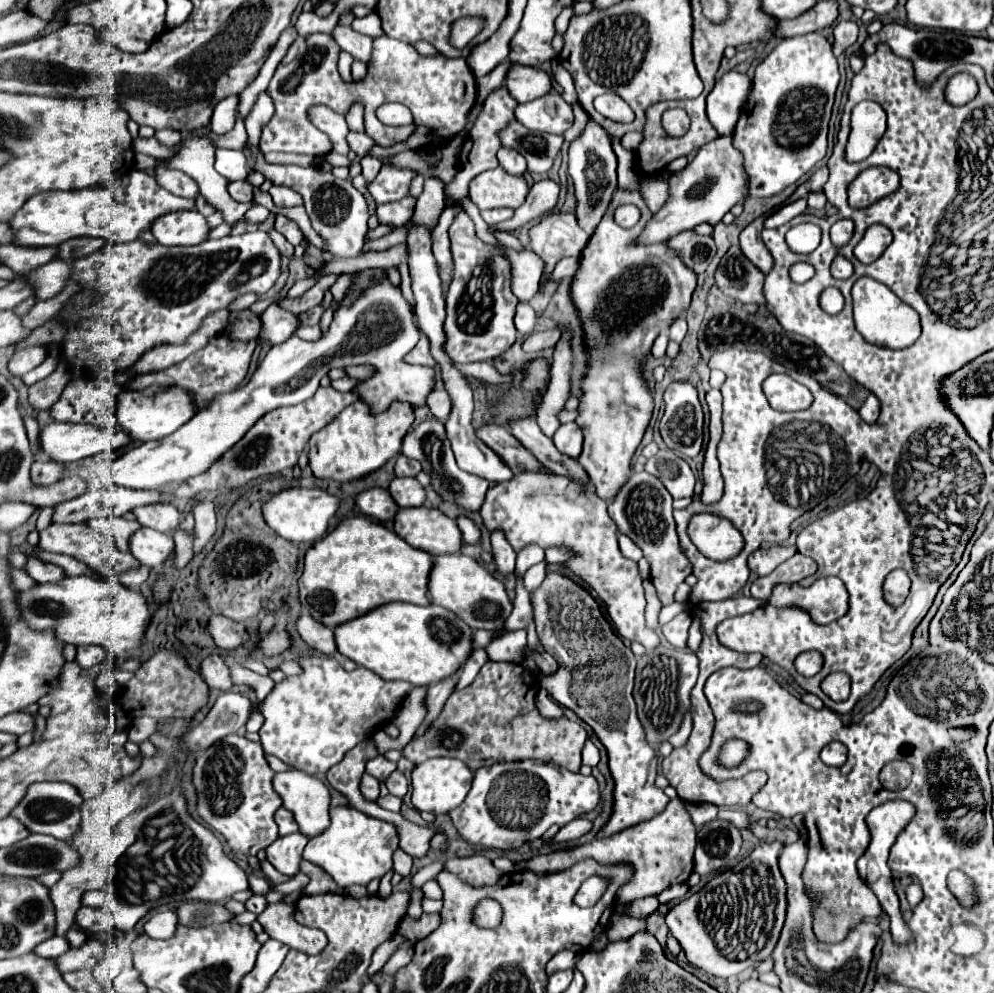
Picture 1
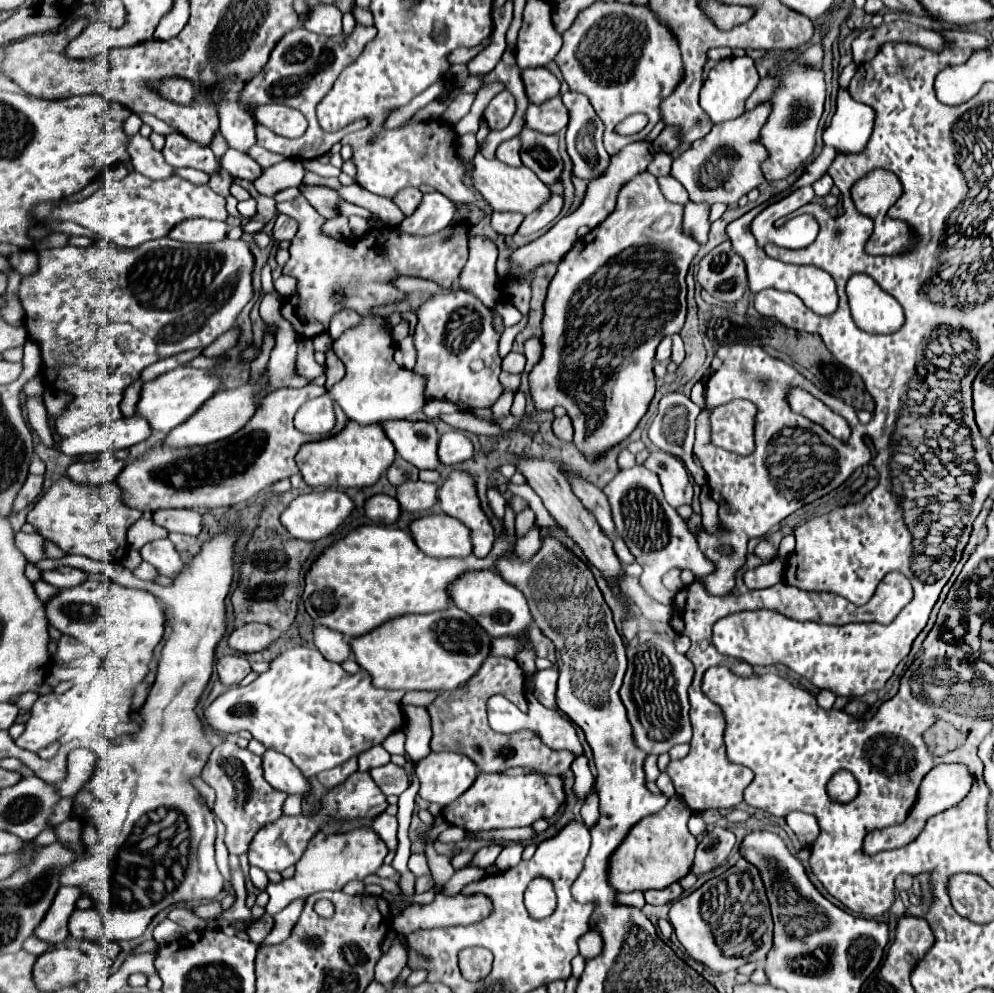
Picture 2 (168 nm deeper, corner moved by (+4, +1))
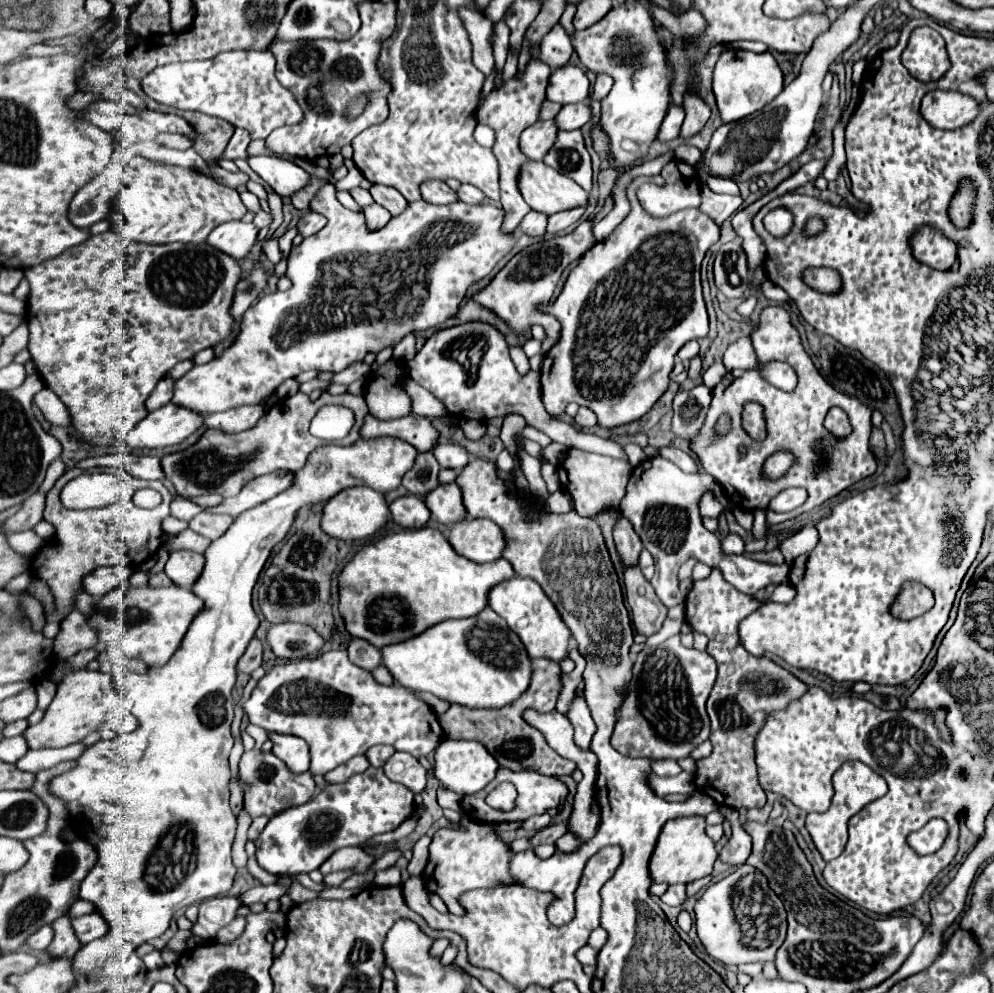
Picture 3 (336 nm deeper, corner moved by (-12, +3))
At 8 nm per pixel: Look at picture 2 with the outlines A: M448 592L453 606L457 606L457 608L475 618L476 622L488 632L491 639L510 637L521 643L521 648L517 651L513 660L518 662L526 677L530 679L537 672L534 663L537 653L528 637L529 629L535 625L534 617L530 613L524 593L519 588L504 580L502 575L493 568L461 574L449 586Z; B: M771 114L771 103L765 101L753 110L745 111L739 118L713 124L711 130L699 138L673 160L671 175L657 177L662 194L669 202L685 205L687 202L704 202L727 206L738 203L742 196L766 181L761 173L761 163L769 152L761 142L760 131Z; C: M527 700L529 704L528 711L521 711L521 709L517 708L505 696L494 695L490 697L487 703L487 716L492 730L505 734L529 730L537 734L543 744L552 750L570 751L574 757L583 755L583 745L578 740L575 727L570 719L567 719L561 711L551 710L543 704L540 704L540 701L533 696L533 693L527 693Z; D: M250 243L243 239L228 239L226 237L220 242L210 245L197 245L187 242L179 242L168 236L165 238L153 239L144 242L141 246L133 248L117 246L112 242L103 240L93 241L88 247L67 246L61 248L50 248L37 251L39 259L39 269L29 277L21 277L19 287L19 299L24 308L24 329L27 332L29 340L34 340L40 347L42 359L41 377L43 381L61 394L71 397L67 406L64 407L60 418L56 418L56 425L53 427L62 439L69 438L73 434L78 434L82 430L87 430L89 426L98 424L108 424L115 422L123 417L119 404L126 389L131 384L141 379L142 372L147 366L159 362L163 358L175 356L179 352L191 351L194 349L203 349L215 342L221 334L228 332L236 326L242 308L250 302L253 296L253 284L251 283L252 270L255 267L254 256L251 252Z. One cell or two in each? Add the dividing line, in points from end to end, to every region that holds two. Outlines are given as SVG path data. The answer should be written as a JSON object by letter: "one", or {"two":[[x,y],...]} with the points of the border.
{"A":"one","B":{"two":[[671,174],[687,192],[689,200]]},"C":"one","D":"one"}

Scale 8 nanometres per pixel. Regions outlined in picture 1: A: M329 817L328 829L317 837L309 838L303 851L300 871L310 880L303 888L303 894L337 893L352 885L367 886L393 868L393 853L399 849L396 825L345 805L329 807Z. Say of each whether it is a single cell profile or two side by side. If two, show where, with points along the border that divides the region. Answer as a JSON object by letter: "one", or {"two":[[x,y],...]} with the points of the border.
{"A":{"two":[[304,859],[318,865],[342,890]]}}

